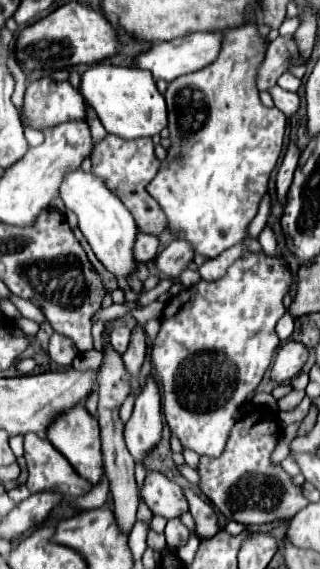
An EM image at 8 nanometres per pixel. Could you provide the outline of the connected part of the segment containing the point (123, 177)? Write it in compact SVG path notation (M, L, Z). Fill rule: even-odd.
M107 135L91 153L91 161L93 161L93 175L103 179L107 189L125 203L125 207L135 217L137 227L143 233L161 235L165 231L167 219L165 219L165 213L161 211L161 207L157 205L157 201L147 193L147 183L157 175L159 165L161 165L159 159L155 157L151 139L127 141L117 135Z

